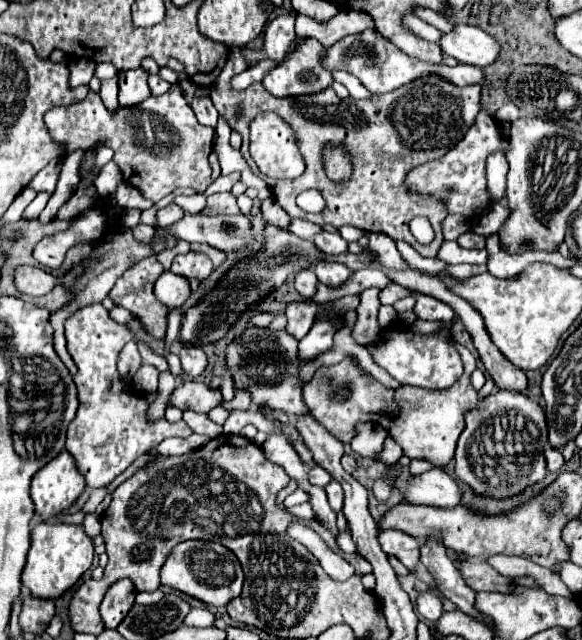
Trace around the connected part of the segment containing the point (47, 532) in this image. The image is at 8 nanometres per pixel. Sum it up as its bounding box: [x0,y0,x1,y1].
[20,520,94,600]

